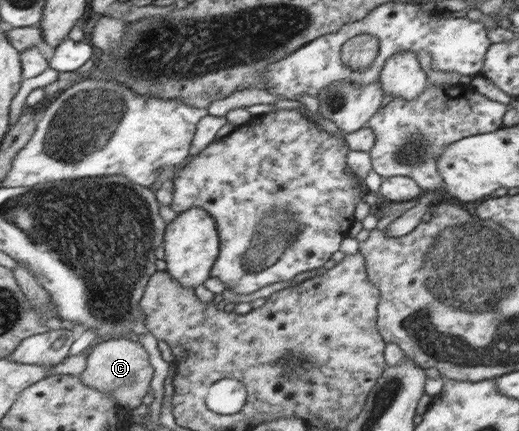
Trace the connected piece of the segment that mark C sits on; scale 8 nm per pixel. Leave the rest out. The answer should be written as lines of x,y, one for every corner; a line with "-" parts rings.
123,337
105,339
96,343
88,357
85,371
80,375
82,380
92,388
102,392
113,393
118,405
129,410
143,405
147,393
151,393
154,367
150,362
150,353
141,342

